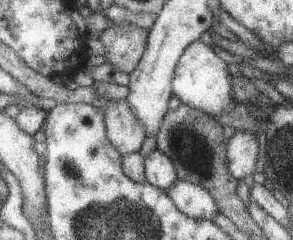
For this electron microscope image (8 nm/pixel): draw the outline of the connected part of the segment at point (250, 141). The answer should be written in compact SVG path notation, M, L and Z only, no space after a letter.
M238 130L229 140L228 147L229 170L233 176L242 180L261 170L258 167L260 157L260 143L254 132Z

